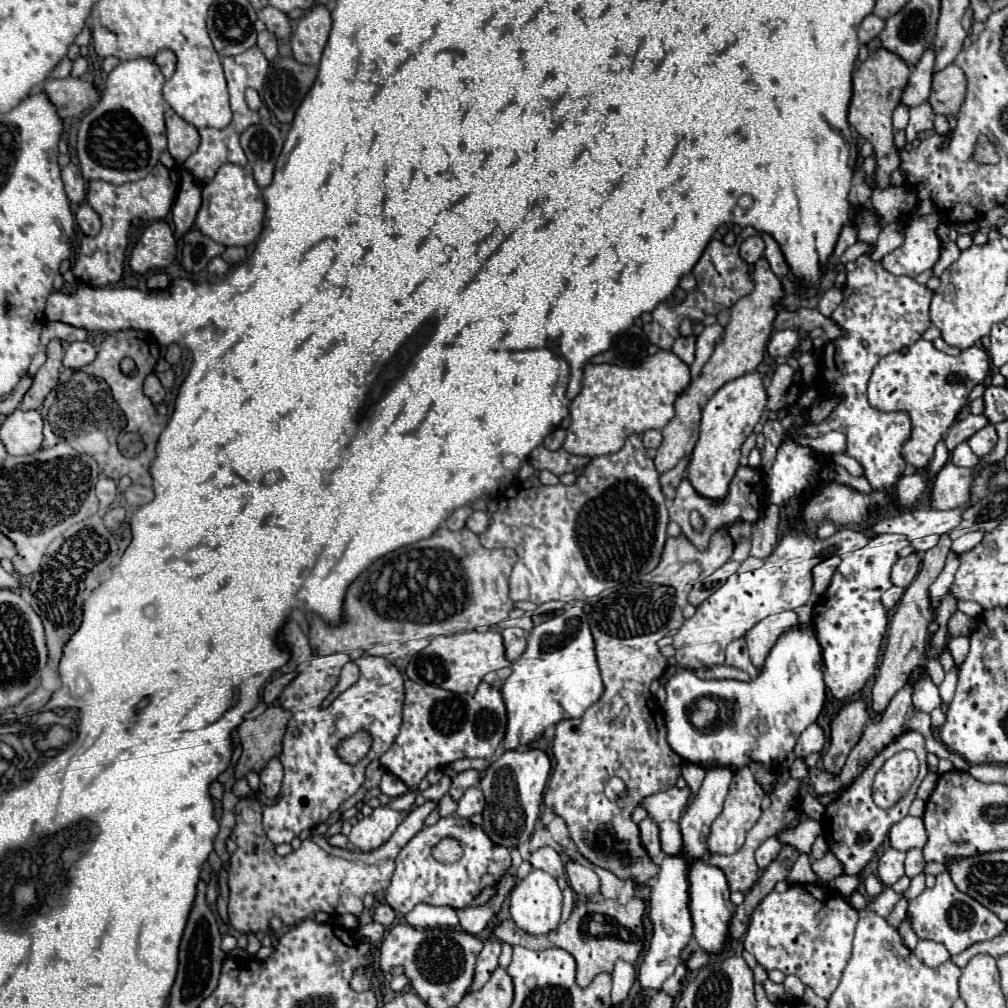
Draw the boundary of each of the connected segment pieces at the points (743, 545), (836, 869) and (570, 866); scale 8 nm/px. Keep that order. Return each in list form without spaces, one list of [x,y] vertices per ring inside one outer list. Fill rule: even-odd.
[[[742,539],[736,543],[734,547],[734,553],[732,553],[732,561],[744,561],[748,557],[748,551],[750,551],[750,541],[748,539]]]
[[[826,853],[820,861],[814,861],[812,869],[824,881],[830,881],[830,879],[842,875],[842,863],[838,863],[838,859],[832,853]]]
[[[568,859],[566,861],[566,875],[568,875],[570,887],[578,895],[582,895],[582,897],[594,897],[594,895],[598,895],[598,891],[600,891],[600,879],[598,879],[598,875],[592,869],[588,869],[588,867],[584,867],[584,865]]]

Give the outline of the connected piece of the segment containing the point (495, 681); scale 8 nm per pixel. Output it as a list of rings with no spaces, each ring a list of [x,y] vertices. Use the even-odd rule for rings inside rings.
[[[506,667],[506,669],[500,669],[500,671],[492,671],[492,673],[488,673],[486,677],[484,677],[484,681],[486,683],[490,683],[492,687],[502,687],[502,683],[504,683],[504,679],[508,677],[512,673],[512,669],[510,667]]]

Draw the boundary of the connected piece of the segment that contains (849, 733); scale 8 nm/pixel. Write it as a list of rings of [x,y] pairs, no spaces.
[[[864,701],[846,703],[830,721],[830,747],[824,753],[824,769],[838,773],[846,763],[848,753],[860,741],[868,723],[868,711]]]

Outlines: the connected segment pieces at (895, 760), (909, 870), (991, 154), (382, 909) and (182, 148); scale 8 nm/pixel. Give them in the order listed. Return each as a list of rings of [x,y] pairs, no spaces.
[[[898,751],[894,753],[876,773],[872,785],[874,803],[882,809],[892,807],[898,799],[902,799],[918,775],[918,759],[914,751]]]
[[[910,849],[906,851],[906,875],[912,879],[916,877],[918,873],[924,871],[924,855],[922,855],[922,849]]]
[[[980,135],[976,145],[974,145],[974,161],[988,165],[988,163],[998,163],[998,151],[996,147],[990,143],[990,139],[986,135]]]
[[[378,905],[374,911],[374,921],[382,923],[384,927],[390,927],[394,921],[394,911],[390,905]]]
[[[170,107],[166,109],[166,137],[168,137],[168,151],[176,159],[176,163],[182,163],[200,145],[198,131],[190,123],[180,119]]]

